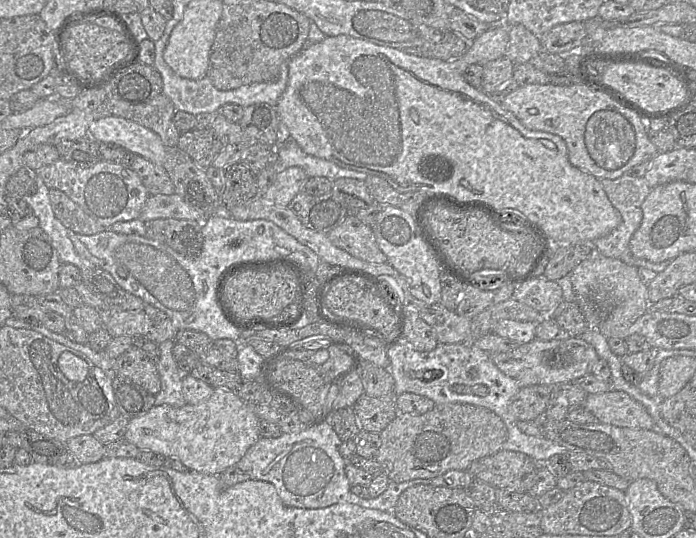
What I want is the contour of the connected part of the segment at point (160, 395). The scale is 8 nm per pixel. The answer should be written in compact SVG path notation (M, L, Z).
M174 340L158 345L156 366L160 378L160 391L155 395L154 405L169 405L175 408L186 404L182 392L182 376L173 358Z

